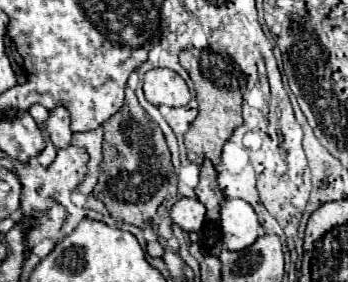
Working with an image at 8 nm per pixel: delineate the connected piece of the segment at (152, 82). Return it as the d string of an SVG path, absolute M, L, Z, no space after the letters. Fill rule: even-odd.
M151 69L143 77L145 99L153 105L183 107L189 103L191 95L185 81L171 69Z

